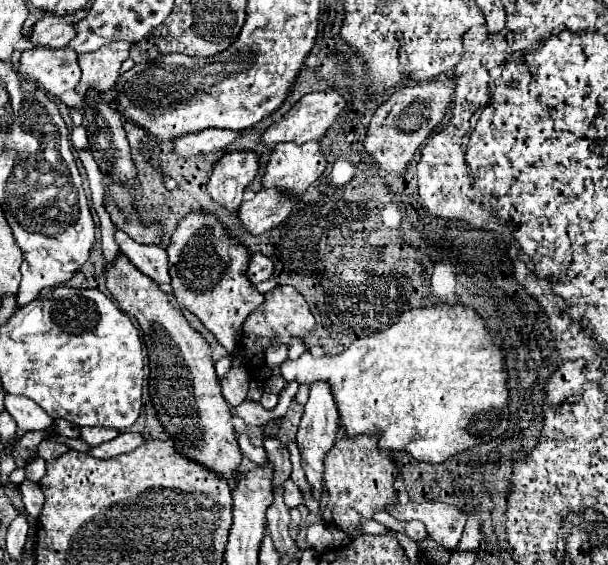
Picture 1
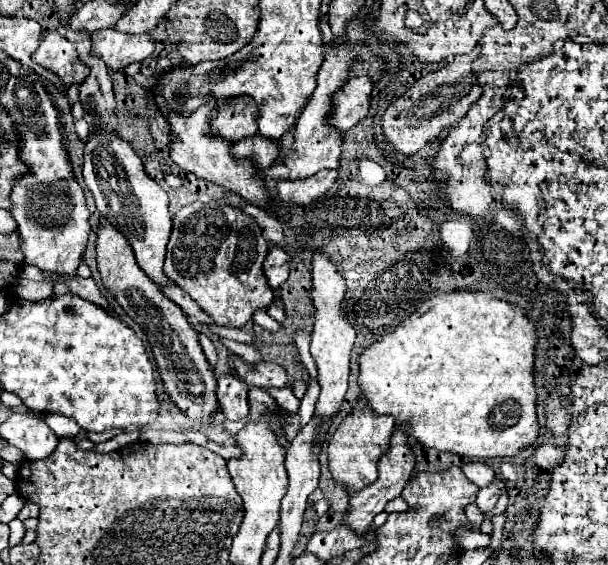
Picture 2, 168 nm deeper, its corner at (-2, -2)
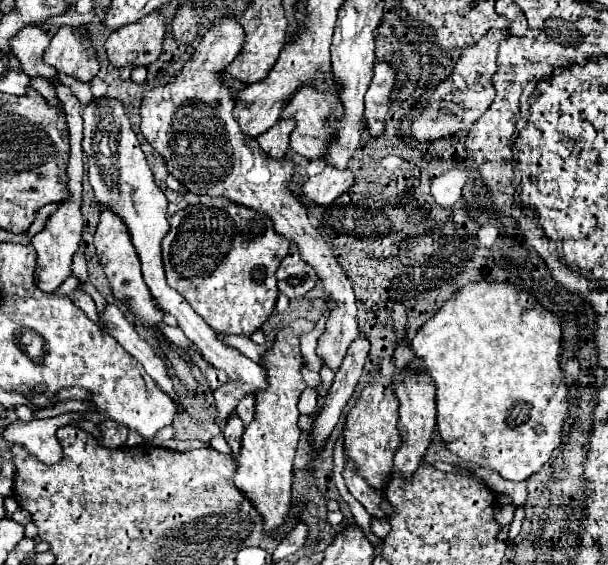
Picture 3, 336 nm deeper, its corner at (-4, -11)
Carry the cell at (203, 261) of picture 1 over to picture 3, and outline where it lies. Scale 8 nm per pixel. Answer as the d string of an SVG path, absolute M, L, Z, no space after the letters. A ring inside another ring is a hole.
M213 198L213 200L209 200L209 202L191 204L191 206L179 210L179 212L171 218L171 230L169 230L169 234L163 238L163 264L165 264L165 274L167 274L169 286L175 288L175 290L191 304L191 308L193 308L215 332L251 336L255 330L259 330L259 328L263 326L263 322L267 320L267 316L269 316L269 314L273 312L273 308L275 308L275 302L277 302L277 296L279 296L275 272L277 272L277 268L279 268L279 262L287 256L287 250L289 250L289 242L273 230L273 222L271 222L267 216L263 216L263 214L259 214L259 212L253 212L251 208L243 208L243 206L239 206L239 204L233 204L233 202L227 200L227 198Z

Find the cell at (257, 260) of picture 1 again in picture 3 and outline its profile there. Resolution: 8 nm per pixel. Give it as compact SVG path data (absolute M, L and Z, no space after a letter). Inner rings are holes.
M295 248L295 252L289 252L277 270L277 288L287 298L301 298L305 292L309 292L317 282L317 276L309 264L305 264Z

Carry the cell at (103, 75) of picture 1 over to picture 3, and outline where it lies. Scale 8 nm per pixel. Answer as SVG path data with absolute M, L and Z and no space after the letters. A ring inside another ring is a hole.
M157 12L127 24L109 34L105 42L107 58L115 68L123 66L151 66L161 54L165 34L165 18Z

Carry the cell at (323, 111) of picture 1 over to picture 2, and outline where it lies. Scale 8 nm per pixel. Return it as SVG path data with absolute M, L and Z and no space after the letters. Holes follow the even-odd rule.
M353 77L333 97L333 111L329 123L341 131L347 131L361 123L369 113L369 99L373 93L371 77Z

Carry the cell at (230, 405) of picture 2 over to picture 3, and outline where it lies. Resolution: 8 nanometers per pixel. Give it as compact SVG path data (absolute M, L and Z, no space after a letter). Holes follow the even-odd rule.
M233 412L229 416L229 420L225 422L225 428L223 428L223 436L225 440L229 442L231 446L231 452L237 452L241 448L241 434L243 434L243 420Z

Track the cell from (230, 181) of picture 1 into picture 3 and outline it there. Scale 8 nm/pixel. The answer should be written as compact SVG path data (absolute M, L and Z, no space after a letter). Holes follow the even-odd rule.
M279 120L273 128L259 134L255 140L259 142L261 150L265 150L267 156L273 160L283 160L287 148L289 148L289 134L293 130L293 120Z

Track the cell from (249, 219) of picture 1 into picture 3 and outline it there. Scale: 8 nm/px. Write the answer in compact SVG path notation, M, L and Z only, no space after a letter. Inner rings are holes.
M327 166L321 174L307 178L307 182L303 184L303 196L317 206L327 206L343 192L347 192L353 182L355 180L349 168L337 170L333 166Z

